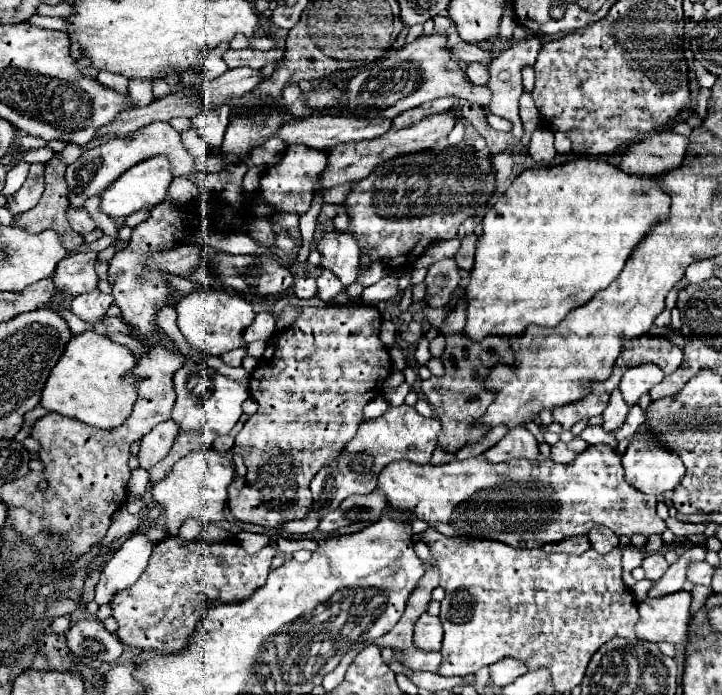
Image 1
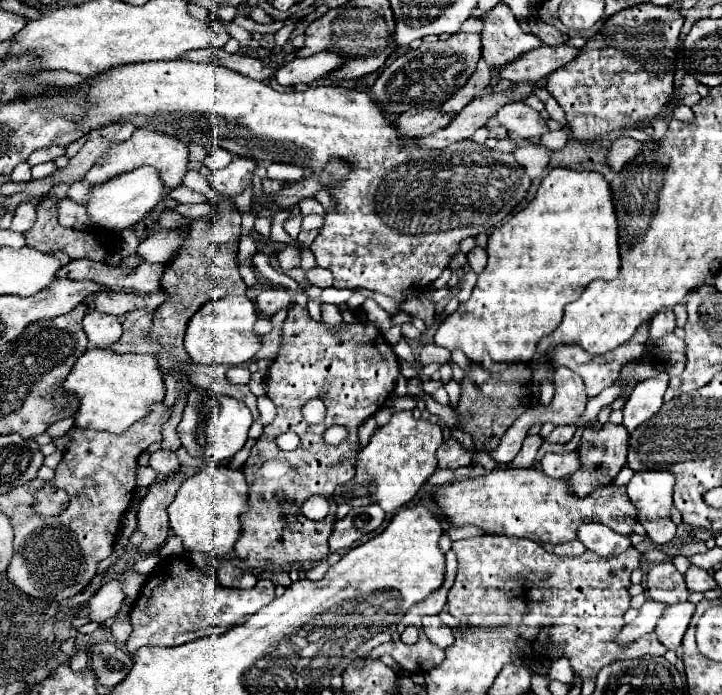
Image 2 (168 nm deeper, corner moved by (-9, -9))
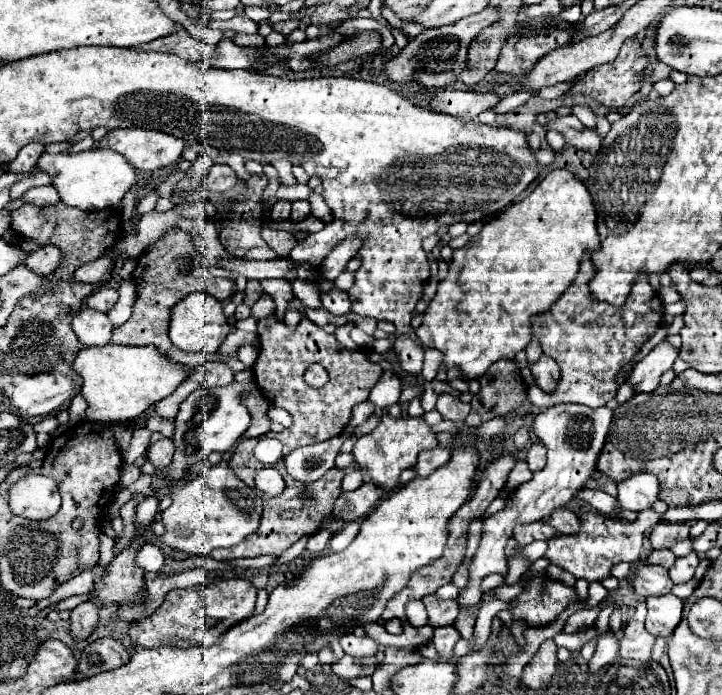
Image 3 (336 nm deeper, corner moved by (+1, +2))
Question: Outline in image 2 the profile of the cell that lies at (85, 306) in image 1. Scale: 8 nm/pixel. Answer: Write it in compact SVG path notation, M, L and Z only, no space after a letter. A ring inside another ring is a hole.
M91 309L83 317L83 331L89 339L89 347L109 349L121 337L123 327L117 317L111 317L111 315L105 315L105 313Z

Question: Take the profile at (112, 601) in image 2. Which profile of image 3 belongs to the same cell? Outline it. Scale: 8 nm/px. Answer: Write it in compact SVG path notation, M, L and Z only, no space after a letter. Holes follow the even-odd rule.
M87 600L79 604L77 608L71 610L69 630L79 634L81 638L89 638L93 634L93 628L97 626L97 612L99 612L99 604L95 600Z

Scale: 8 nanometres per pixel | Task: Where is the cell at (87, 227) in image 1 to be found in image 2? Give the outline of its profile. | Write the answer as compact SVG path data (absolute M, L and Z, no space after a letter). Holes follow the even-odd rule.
M67 197L57 203L57 213L59 213L59 225L63 225L63 227L79 229L79 231L91 229L91 219L89 219L85 207Z

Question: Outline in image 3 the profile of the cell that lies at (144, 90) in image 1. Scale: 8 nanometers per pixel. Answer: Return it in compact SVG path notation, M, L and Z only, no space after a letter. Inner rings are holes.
M117 128L109 130L95 148L109 148L123 154L129 164L139 170L159 170L179 162L185 140L157 130L145 128Z

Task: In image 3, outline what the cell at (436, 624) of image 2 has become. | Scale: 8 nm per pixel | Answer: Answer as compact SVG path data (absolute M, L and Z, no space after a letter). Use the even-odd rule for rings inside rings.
M433 594L431 596L425 596L423 598L423 604L427 608L427 614L429 614L429 626L433 628L439 628L439 626L449 626L455 622L457 614L459 614L459 604L455 600L445 600L445 602L439 602Z

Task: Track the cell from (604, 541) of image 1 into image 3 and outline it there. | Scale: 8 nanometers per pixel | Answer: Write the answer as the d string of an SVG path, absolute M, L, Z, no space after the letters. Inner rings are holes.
M563 508L563 510L557 510L551 514L549 524L561 534L577 534L581 530L583 522L575 512L565 512L565 508Z

